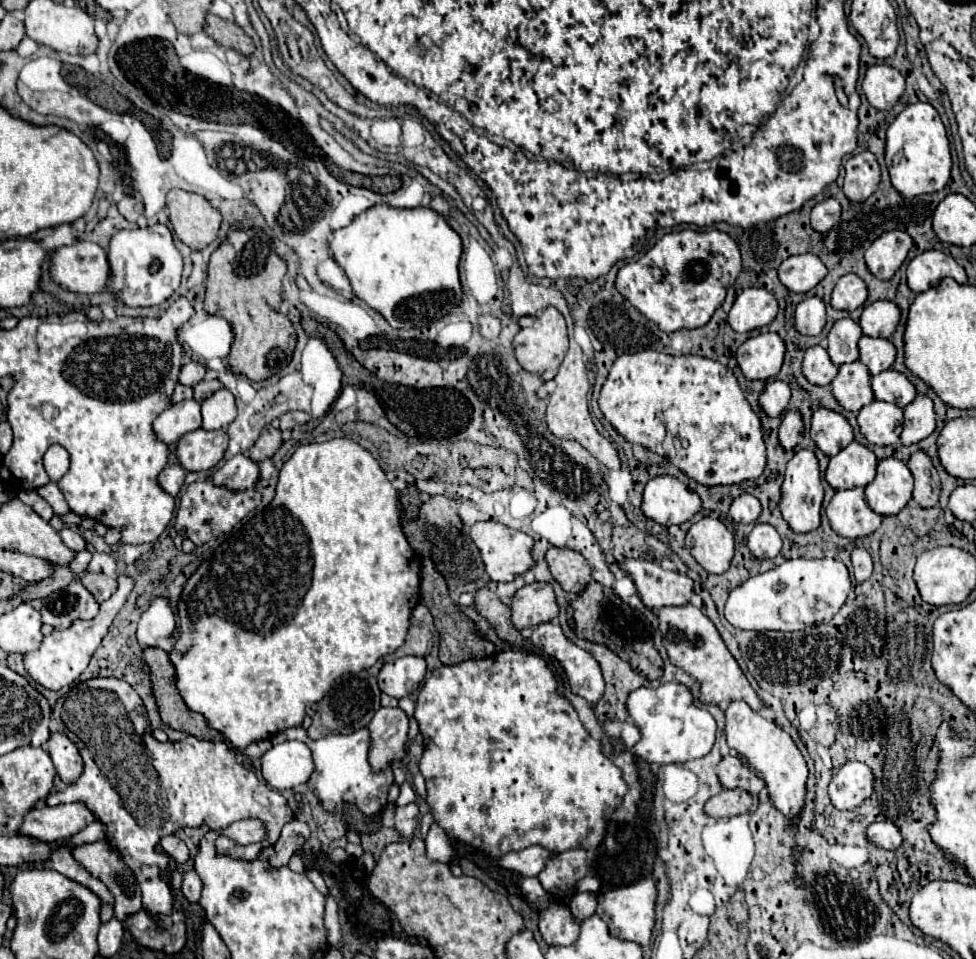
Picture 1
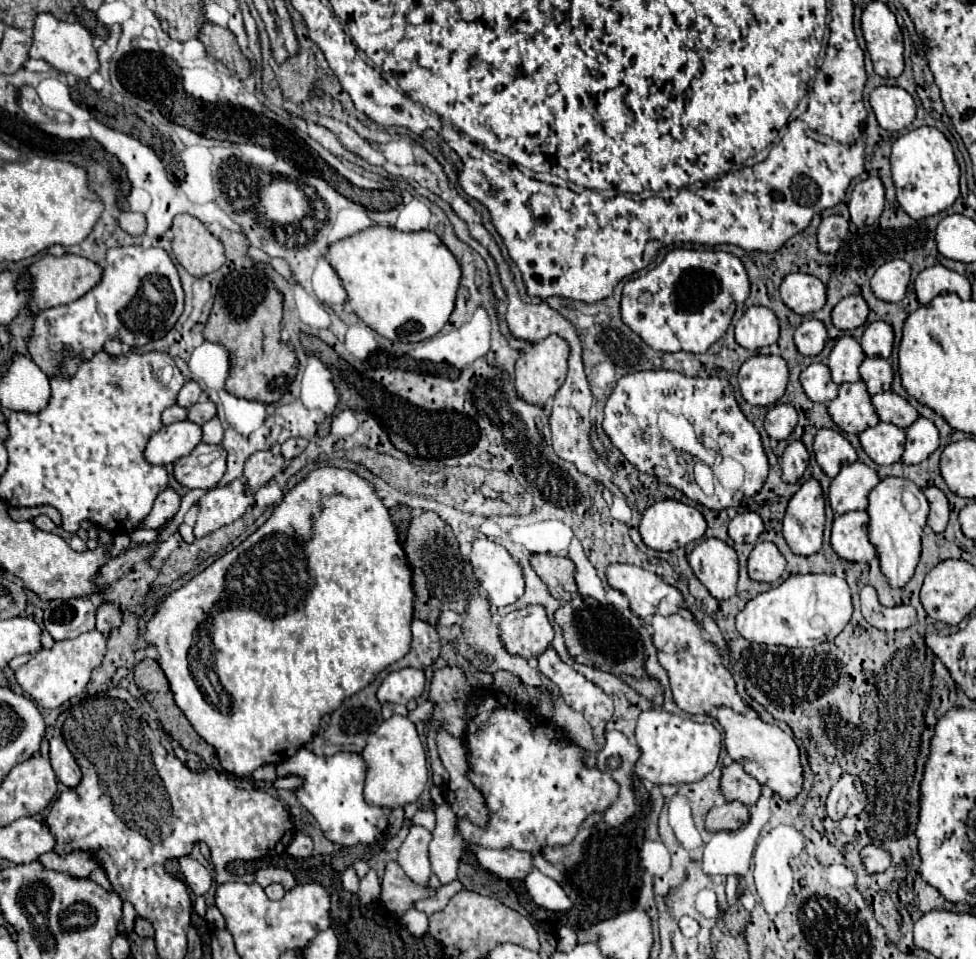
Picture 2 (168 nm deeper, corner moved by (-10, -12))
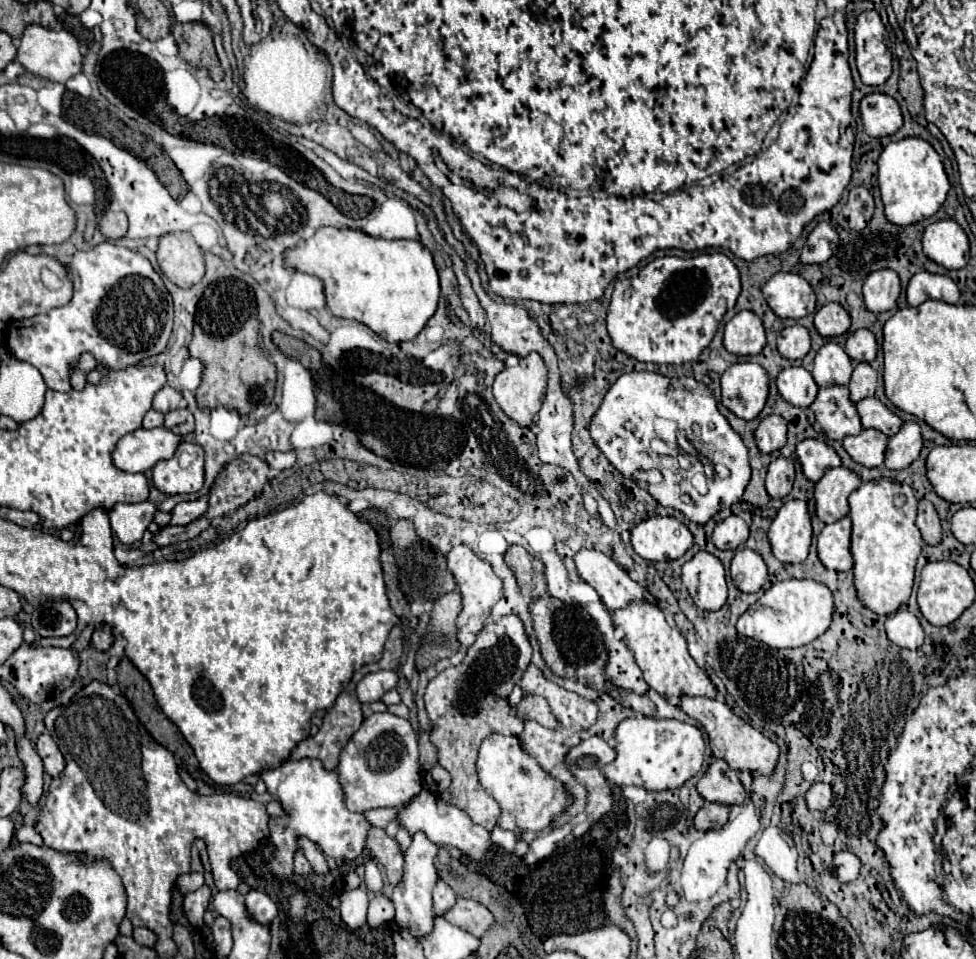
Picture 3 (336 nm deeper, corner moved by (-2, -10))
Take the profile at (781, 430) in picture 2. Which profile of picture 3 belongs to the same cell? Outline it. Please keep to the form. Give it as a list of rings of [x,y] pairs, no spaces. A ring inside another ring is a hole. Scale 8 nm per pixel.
[[[775,414],[763,418],[755,432],[755,442],[761,454],[771,454],[783,448],[787,442],[787,422]]]

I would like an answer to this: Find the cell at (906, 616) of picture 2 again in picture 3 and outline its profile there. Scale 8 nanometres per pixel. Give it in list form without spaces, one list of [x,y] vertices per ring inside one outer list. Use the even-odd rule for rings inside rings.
[[[897,610],[891,614],[885,622],[885,628],[889,640],[901,648],[915,650],[923,644],[923,628],[919,620],[907,610]]]

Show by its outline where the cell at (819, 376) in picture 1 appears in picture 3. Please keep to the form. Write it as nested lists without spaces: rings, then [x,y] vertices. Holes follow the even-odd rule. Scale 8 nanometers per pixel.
[[[791,366],[781,370],[775,384],[777,384],[779,396],[785,402],[799,408],[809,408],[819,390],[811,372],[807,372],[803,366]]]

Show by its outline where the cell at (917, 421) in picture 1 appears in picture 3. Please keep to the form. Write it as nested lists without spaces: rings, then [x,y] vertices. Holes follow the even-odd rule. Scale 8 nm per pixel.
[[[905,422],[901,430],[889,438],[887,452],[885,452],[885,466],[889,470],[903,470],[911,462],[919,458],[923,440],[921,440],[921,428],[917,422]]]

